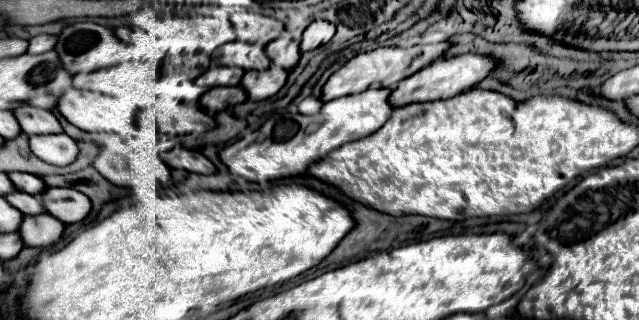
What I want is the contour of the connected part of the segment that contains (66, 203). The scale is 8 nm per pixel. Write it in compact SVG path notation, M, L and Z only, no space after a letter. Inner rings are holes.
M47 188L41 194L41 202L45 212L63 224L81 222L91 210L89 198L73 188Z

